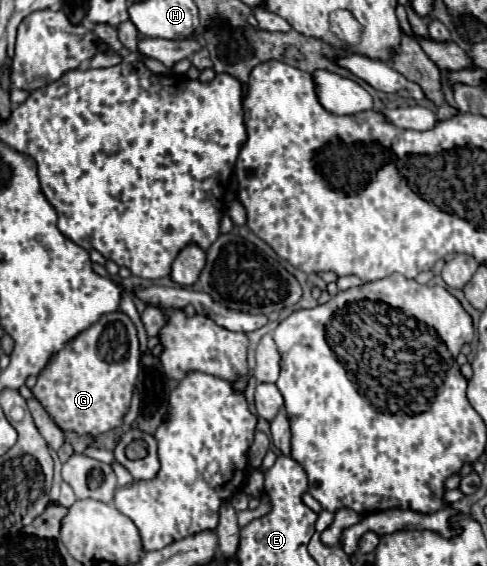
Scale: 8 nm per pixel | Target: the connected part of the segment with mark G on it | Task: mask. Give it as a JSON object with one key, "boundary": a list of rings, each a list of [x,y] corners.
{"boundary":[[[116,310],[66,344],[40,372],[32,394],[62,430],[98,436],[122,426],[140,372],[140,342],[132,320]]]}

